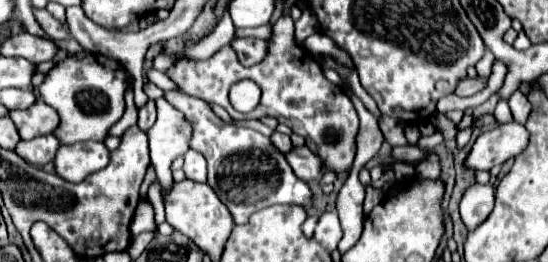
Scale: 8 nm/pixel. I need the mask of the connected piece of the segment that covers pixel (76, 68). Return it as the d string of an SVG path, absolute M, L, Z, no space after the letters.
M101 54L67 58L51 72L47 72L45 82L39 86L39 94L61 116L61 124L55 130L57 138L61 138L61 144L75 144L85 140L103 142L109 134L109 128L123 116L125 90L133 86L133 82L135 78L121 62Z

